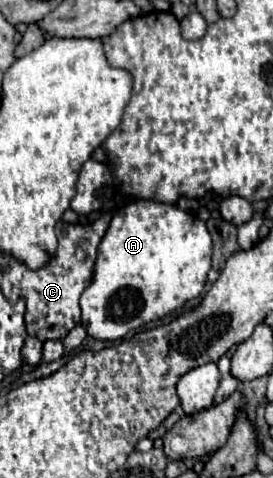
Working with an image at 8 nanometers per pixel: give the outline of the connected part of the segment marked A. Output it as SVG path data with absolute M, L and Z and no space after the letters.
M134 200L110 222L100 246L94 280L80 298L82 326L96 340L120 340L128 332L182 308L206 286L212 238L206 224L174 204Z

